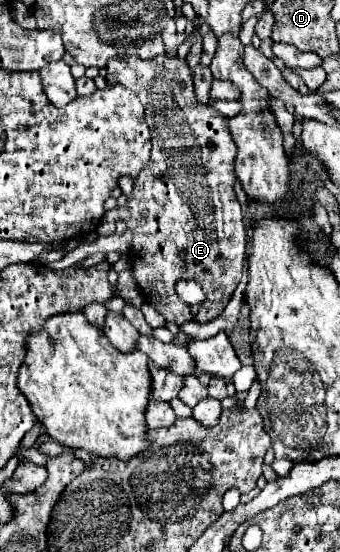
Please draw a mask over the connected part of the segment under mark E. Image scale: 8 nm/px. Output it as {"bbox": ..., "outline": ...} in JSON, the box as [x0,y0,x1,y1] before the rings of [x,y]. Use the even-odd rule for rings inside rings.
{"bbox":[107,55,247,325],"outline":[[[159,55],[153,59],[129,59],[129,61],[109,61],[107,69],[109,83],[121,83],[123,87],[137,93],[141,103],[145,105],[145,121],[151,129],[151,159],[135,177],[135,187],[131,197],[127,197],[127,205],[119,209],[119,217],[133,231],[131,245],[131,267],[133,275],[143,291],[143,297],[167,319],[177,325],[185,321],[209,323],[221,315],[225,305],[229,303],[239,279],[245,261],[245,245],[247,233],[241,221],[241,205],[235,197],[233,185],[235,177],[235,145],[229,133],[227,119],[209,105],[201,105],[195,97],[193,89],[193,71],[189,69],[185,59]],[[179,279],[193,279],[203,285],[207,293],[207,301],[197,315],[191,315],[189,305],[185,305],[177,293],[175,283]]]}

